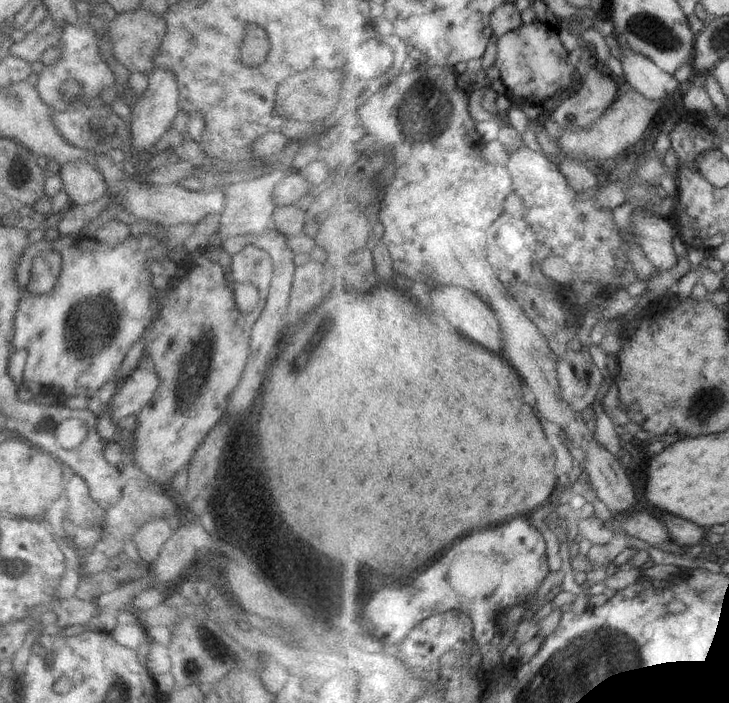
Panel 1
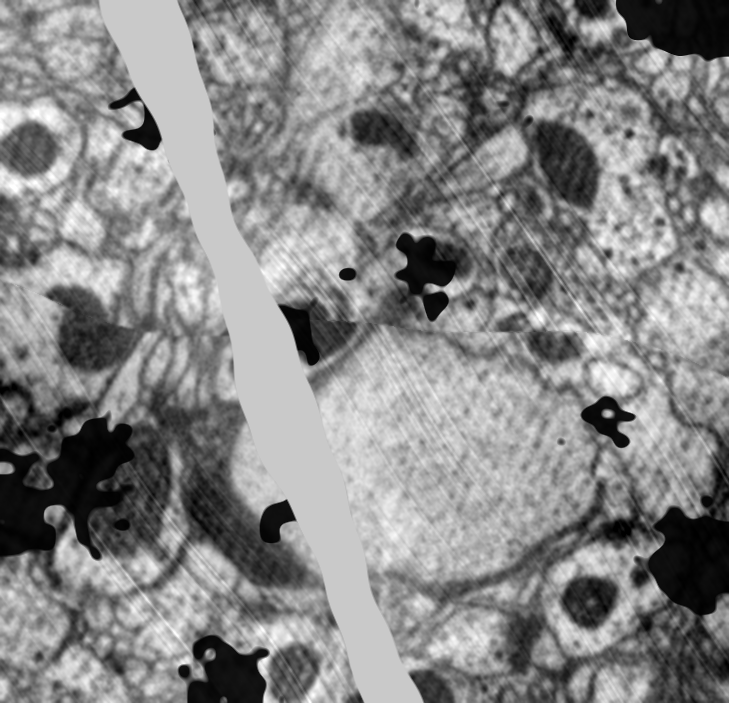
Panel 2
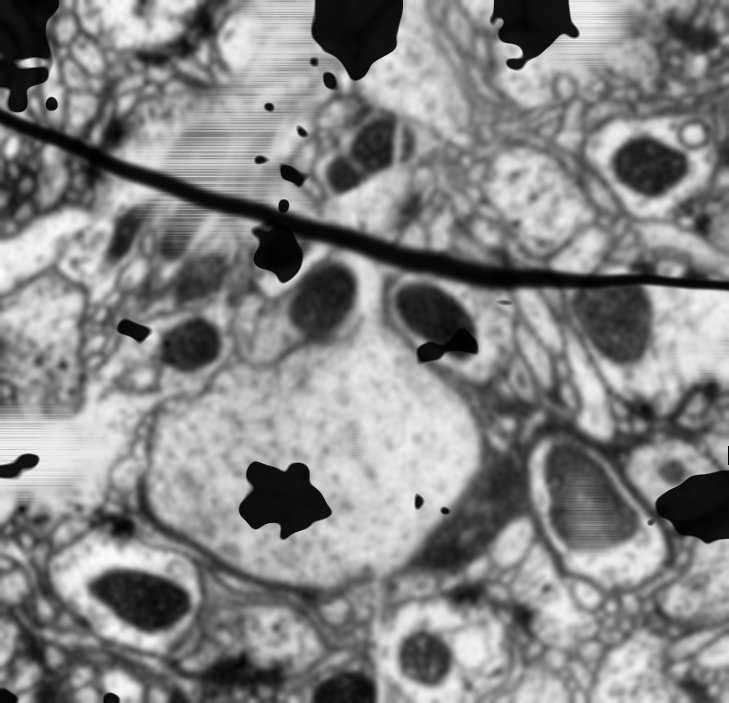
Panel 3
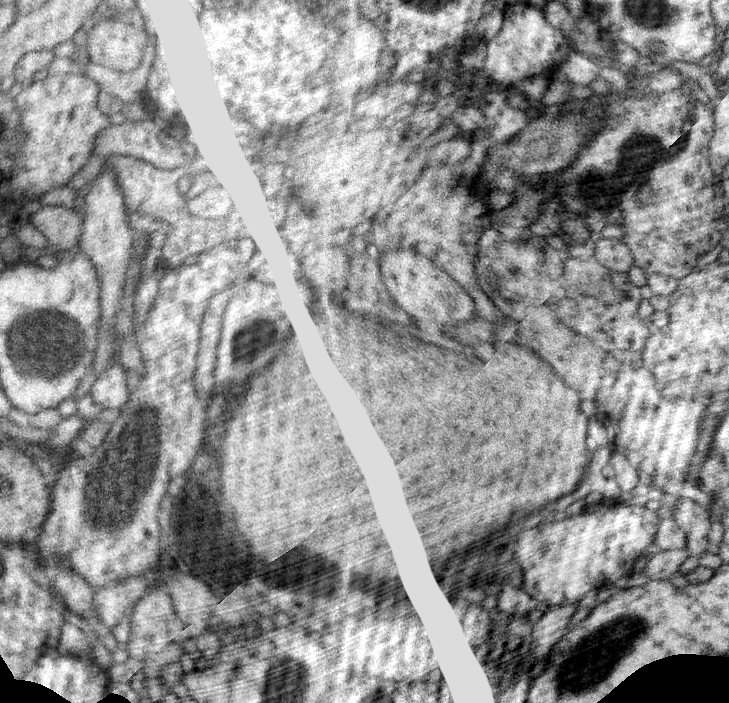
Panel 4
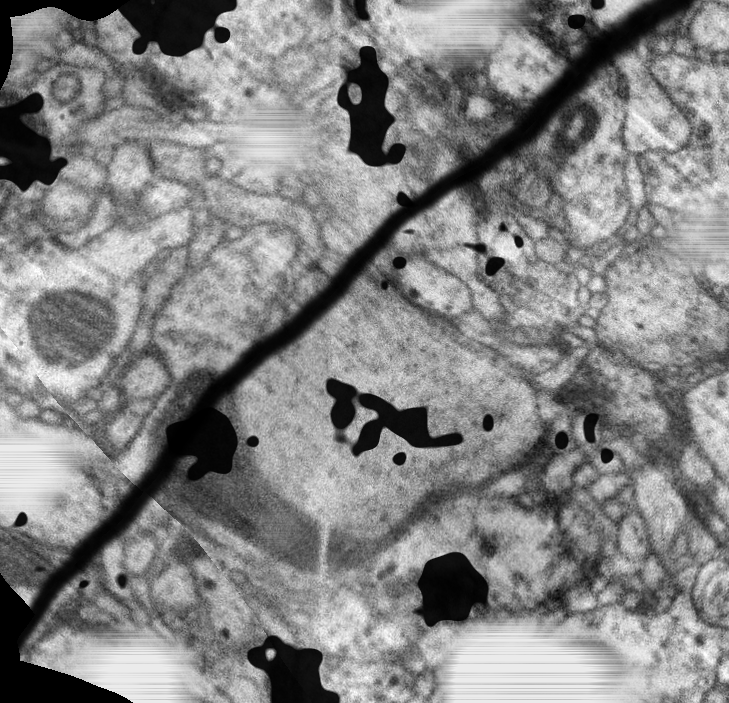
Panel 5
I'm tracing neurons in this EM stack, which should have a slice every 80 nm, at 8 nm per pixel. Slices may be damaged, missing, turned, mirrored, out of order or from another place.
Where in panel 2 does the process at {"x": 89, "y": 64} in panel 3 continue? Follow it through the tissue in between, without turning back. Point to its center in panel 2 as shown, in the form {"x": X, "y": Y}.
{"x": 655, "y": 61}

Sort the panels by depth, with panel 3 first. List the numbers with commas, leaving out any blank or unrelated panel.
3, 2, 4, 5, 1

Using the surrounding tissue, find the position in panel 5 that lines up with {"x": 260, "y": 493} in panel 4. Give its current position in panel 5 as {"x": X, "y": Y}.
{"x": 275, "y": 425}

